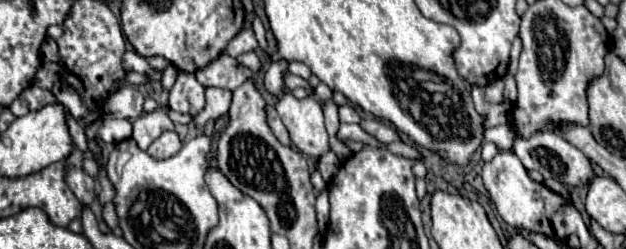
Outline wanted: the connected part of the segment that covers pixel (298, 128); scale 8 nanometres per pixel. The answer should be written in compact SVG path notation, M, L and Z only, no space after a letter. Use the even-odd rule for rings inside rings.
M289 91L277 97L275 109L291 135L291 143L305 155L319 159L329 149L321 105L309 95L295 99Z

